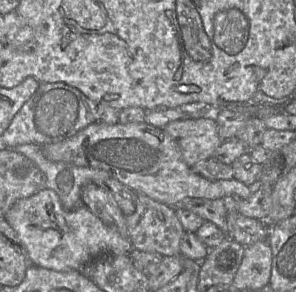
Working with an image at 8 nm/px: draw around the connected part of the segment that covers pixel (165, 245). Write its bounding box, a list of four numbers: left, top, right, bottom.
[126,193,185,256]

